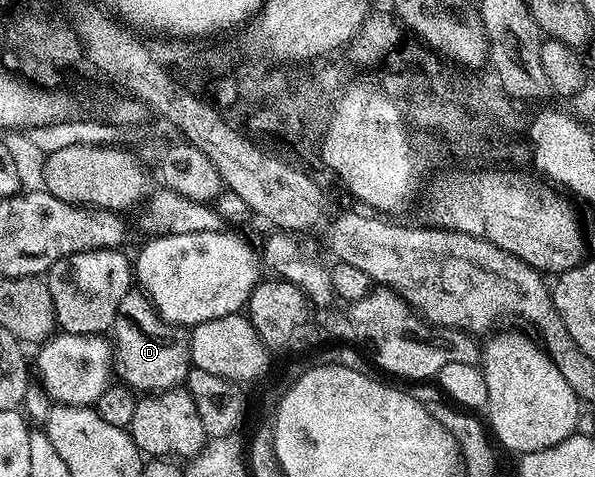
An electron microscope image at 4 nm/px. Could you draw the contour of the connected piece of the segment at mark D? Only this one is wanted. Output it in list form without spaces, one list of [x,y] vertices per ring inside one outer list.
[[[130,289],[119,300],[119,309],[111,328],[115,344],[115,375],[120,382],[138,393],[156,393],[182,386],[188,380],[189,336],[186,328],[168,323],[157,312],[148,295],[140,289]]]

